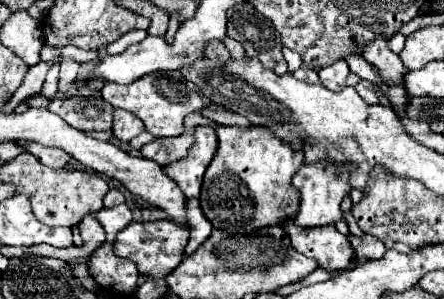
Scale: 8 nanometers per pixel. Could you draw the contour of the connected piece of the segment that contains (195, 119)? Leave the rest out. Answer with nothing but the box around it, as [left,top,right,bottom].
[185,113,215,133]

